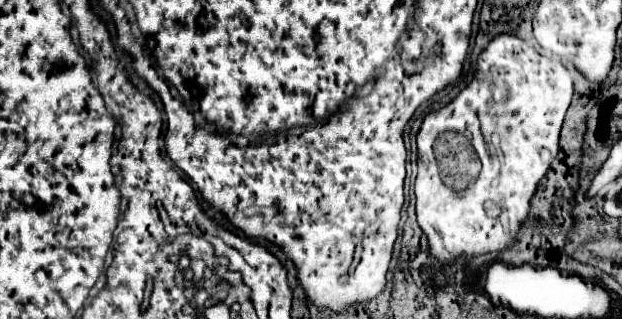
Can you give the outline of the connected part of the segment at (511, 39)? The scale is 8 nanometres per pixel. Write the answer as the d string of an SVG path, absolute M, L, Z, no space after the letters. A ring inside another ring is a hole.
M500 34L480 54L474 80L456 100L424 118L418 132L418 176L414 194L418 226L428 238L430 254L436 260L456 264L464 256L502 252L516 244L520 226L530 214L530 200L558 156L558 136L570 100L572 76L560 60L538 54L512 34ZM490 94L494 96L492 100L496 100L494 104L490 102ZM448 130L472 140L472 148L480 156L482 172L472 188L474 194L456 194L436 176L432 146L436 138Z

